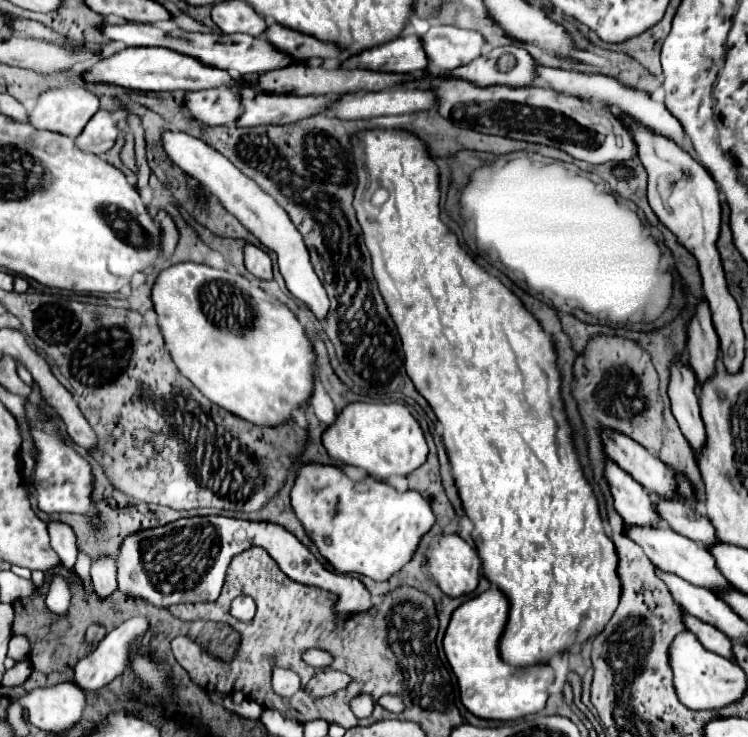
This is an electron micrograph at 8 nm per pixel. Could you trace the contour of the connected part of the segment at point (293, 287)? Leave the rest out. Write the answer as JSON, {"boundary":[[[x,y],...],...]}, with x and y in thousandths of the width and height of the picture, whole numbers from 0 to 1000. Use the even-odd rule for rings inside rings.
{"boundary":[[[219,179],[217,190],[219,190],[219,204],[225,206],[227,214],[235,217],[238,225],[243,225],[259,242],[265,242],[270,252],[275,252],[275,258],[283,266],[289,266],[297,274],[297,280],[329,307],[329,312],[334,312],[356,336],[369,342],[372,364],[374,364],[374,372],[380,374],[382,391],[398,407],[409,410],[409,415],[422,426],[422,431],[433,434],[436,421],[441,418],[441,410],[436,407],[436,393],[430,391],[430,383],[425,380],[414,358],[414,345],[409,342],[404,318],[396,312],[382,285],[372,280],[372,274],[361,263],[356,263],[337,242],[324,236],[313,223],[307,223],[307,217],[302,217],[294,206],[289,206],[278,195],[273,195],[267,187],[251,185],[246,179]]]}

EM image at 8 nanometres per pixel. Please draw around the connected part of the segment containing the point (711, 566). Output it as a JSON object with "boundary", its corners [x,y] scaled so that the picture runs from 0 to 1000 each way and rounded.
{"boundary":[[[885,711],[885,716],[837,716],[837,719],[840,719],[840,727],[858,741],[861,752],[874,763],[874,768],[880,773],[904,779],[912,787],[917,787],[917,790],[922,790],[928,795],[944,798],[949,803],[957,803],[957,806],[979,798],[976,790],[957,771],[955,754],[949,754],[949,749],[944,744],[939,744],[939,738],[933,738],[928,733],[917,733],[917,727],[906,727],[890,711]]]}

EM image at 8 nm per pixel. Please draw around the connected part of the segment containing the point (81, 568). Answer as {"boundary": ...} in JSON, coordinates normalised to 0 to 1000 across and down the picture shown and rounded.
{"boundary":[[[104,752],[102,773],[104,773],[104,782],[107,782],[110,795],[112,795],[112,811],[118,811],[120,806],[126,806],[126,792],[120,784],[120,757],[115,752]]]}

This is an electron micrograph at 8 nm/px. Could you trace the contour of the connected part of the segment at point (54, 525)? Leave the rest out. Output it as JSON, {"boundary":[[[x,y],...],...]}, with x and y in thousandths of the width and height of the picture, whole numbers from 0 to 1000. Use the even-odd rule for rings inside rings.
{"boundary":[[[67,708],[64,711],[64,725],[67,725],[67,735],[70,744],[75,746],[75,752],[80,754],[83,765],[91,773],[99,773],[99,763],[102,763],[102,727],[96,722],[94,714],[80,711],[80,708]]]}

